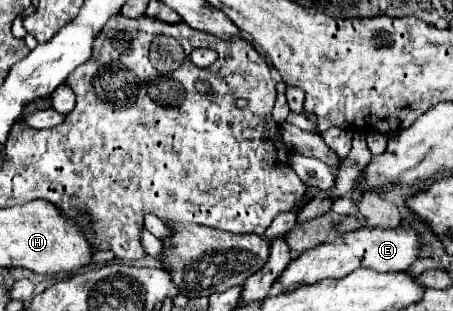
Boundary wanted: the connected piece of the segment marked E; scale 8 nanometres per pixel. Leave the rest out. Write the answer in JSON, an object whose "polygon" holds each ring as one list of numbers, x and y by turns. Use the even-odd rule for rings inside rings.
{"polygon":[[357,228,353,232,347,232,333,242,319,244,311,250,305,250,299,258,291,260,289,266,283,270,283,274,277,278,283,292,287,292,291,286,309,286,317,284,321,280,333,278,345,278,357,268,371,268,377,272,401,272,407,266,415,262,419,254,419,242,413,228,395,228,395,230,383,230,383,228]]}

